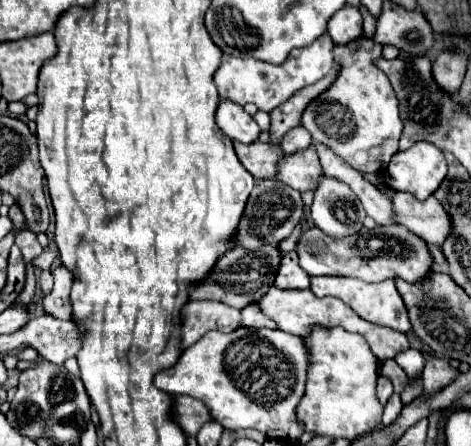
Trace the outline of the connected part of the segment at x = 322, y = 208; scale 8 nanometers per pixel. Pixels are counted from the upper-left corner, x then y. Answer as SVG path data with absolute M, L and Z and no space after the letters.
M323 176L315 190L311 206L311 218L315 226L331 238L343 238L359 232L359 198L353 190L335 180Z

